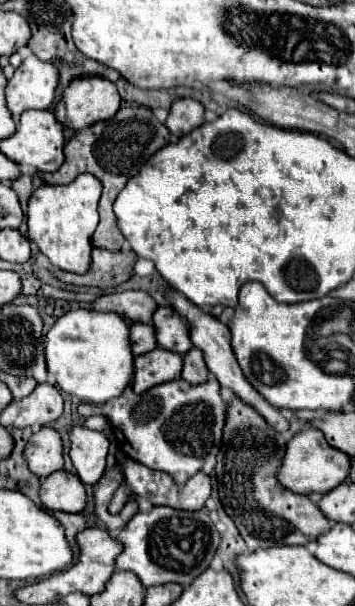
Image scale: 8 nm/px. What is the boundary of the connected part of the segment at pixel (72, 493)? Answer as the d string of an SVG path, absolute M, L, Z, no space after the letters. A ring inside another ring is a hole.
M58 470L50 474L40 486L40 500L48 510L82 512L88 504L84 484L76 474Z

